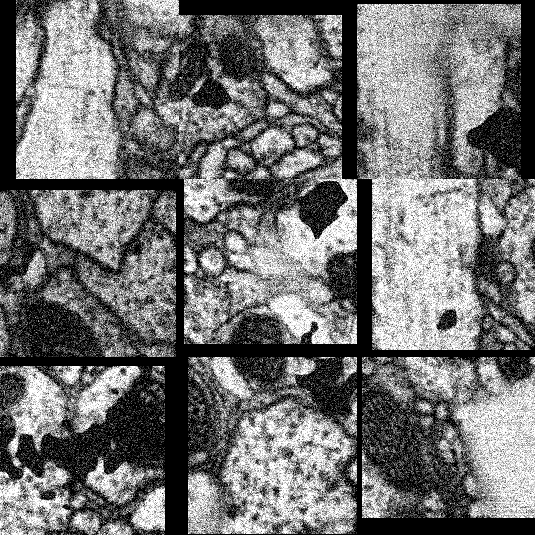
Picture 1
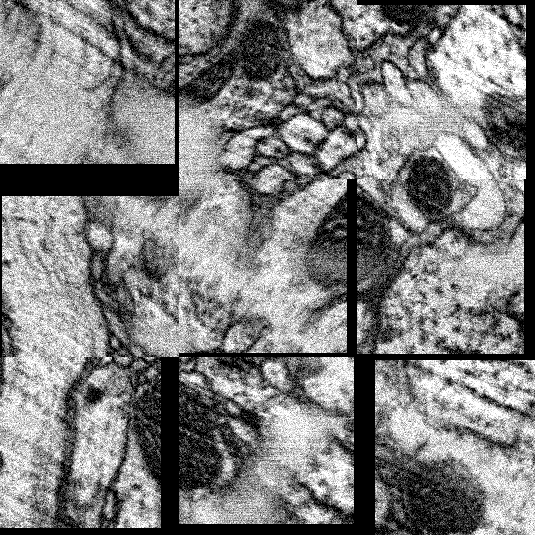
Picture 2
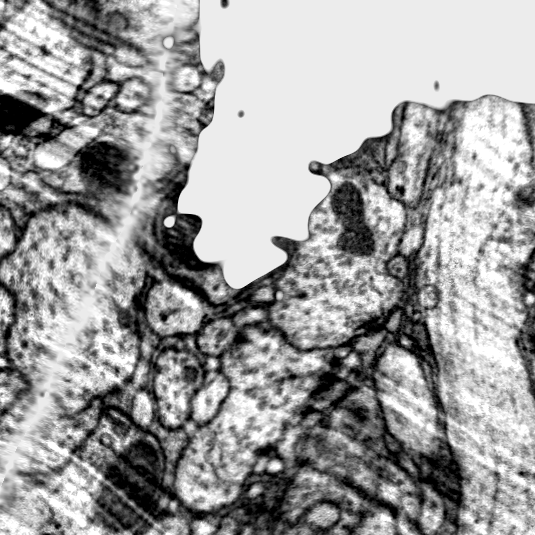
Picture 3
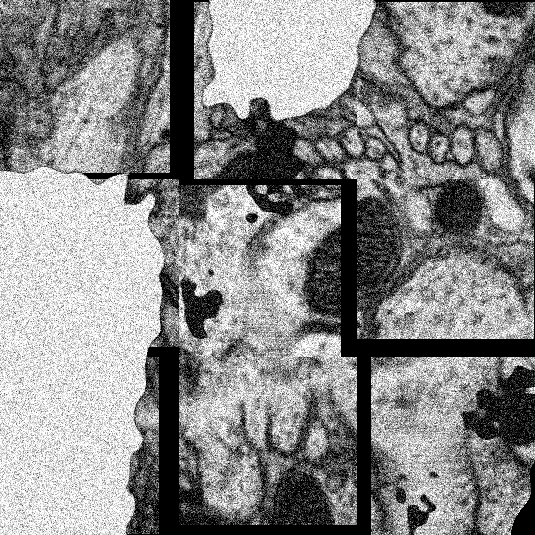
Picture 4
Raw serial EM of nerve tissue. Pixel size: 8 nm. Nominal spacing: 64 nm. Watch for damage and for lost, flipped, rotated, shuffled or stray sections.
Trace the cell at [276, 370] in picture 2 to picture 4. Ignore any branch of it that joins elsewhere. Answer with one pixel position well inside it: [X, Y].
[255, 407]

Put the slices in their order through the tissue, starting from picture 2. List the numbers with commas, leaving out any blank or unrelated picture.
2, 1, 3, 4

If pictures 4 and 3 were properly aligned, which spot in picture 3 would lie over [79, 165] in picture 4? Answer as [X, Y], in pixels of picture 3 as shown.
[461, 235]

